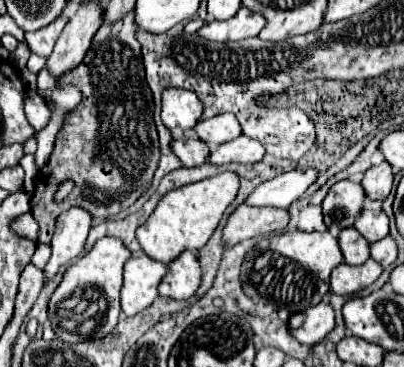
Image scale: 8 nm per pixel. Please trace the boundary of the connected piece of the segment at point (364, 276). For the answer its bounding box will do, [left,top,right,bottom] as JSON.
[331,258,383,296]

